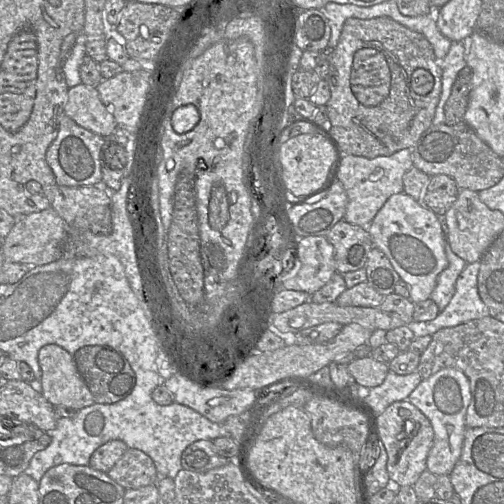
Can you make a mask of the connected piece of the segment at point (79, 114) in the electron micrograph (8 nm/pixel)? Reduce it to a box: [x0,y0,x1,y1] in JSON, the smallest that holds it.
[64,83,117,137]

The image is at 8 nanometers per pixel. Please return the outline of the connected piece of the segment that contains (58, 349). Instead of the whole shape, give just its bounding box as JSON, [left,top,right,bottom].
[38,344,95,410]

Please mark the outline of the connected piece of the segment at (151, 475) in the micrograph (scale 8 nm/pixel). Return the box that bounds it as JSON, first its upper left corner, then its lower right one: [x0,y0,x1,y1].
[107,448,159,490]

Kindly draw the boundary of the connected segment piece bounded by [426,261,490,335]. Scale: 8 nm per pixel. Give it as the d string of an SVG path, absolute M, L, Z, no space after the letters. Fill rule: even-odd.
M480 262L466 264L456 281L455 293L437 317L426 322L428 335L442 328L454 327L489 316L489 309L478 294Z

